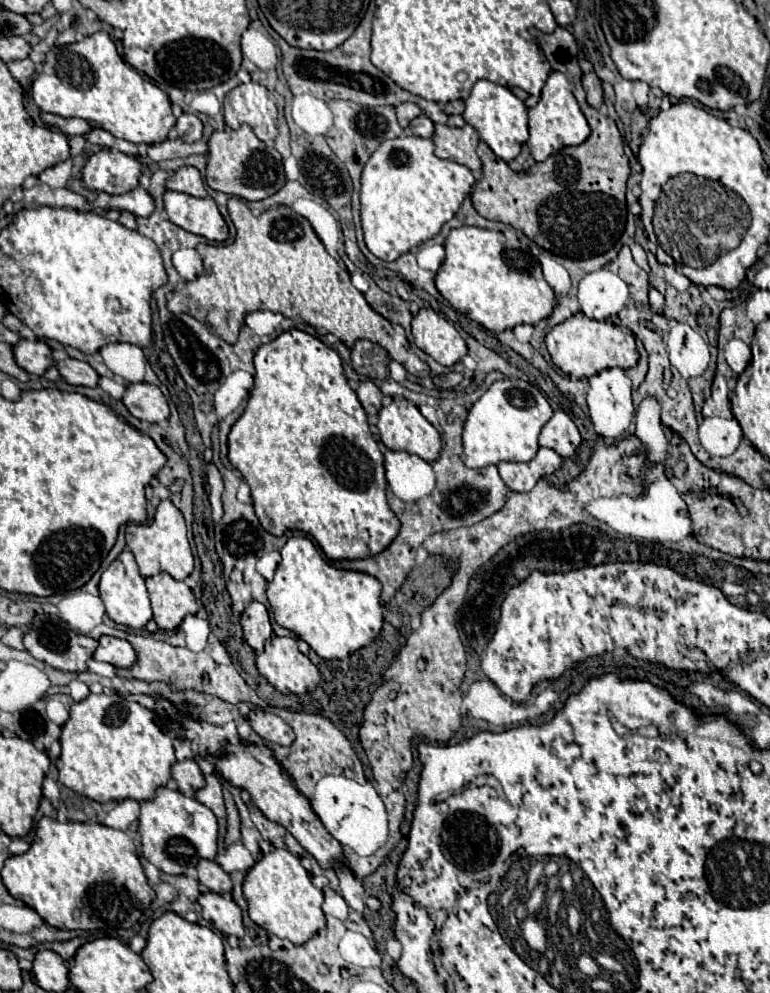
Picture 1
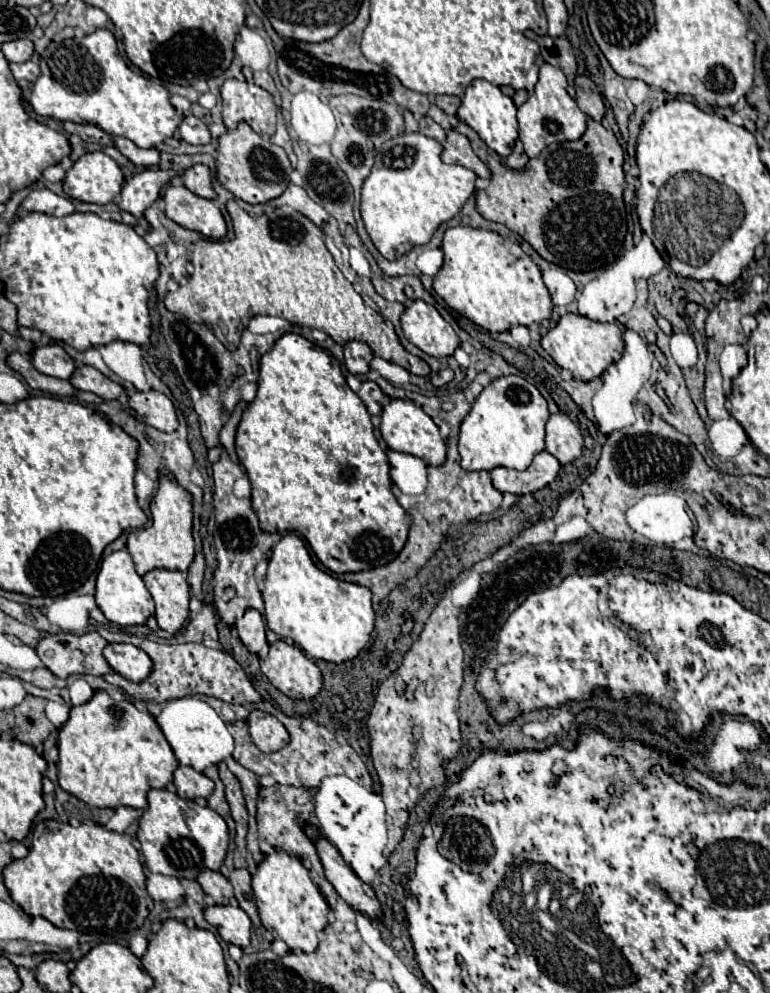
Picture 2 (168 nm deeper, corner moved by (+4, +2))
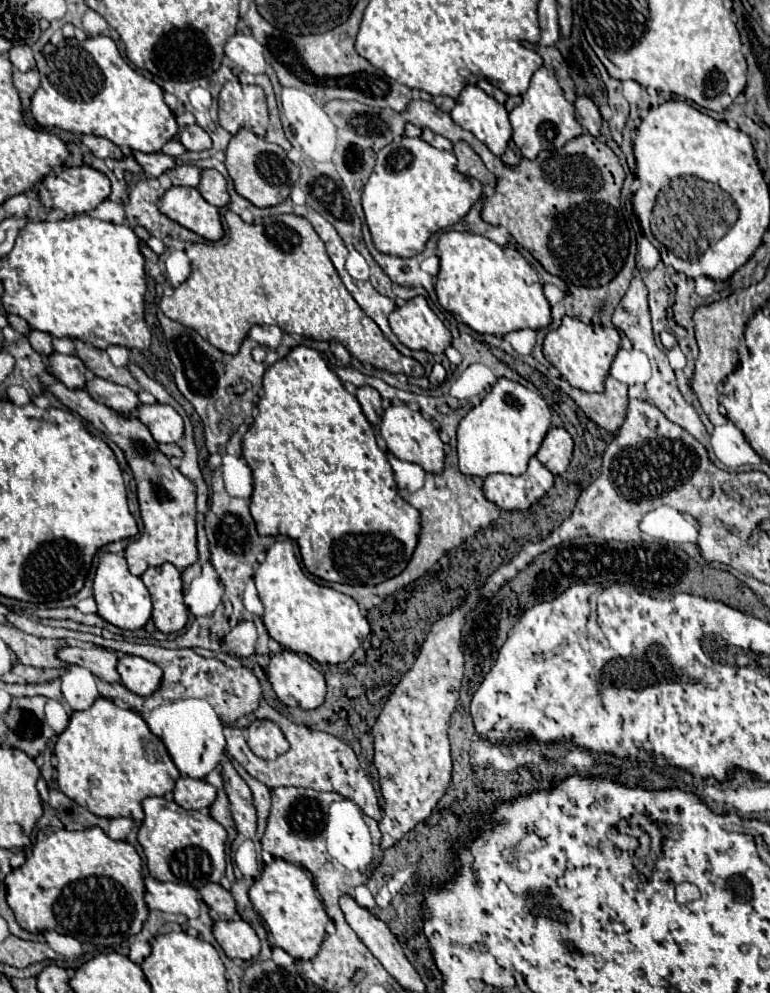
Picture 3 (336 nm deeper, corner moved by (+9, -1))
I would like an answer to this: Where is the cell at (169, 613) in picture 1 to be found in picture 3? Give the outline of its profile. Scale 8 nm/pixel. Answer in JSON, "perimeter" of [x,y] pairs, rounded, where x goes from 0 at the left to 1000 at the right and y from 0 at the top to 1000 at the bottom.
{"perimeter":[[[212,567],[194,571],[186,585],[199,601],[199,627],[204,633],[209,637],[235,635],[245,623],[245,613],[238,607],[235,575],[222,567]]]}

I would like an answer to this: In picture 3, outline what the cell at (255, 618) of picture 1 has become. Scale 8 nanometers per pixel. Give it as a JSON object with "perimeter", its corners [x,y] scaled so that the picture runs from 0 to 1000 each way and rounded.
{"perimeter":[[[313,625],[308,631],[303,631],[292,641],[290,641],[297,658],[310,664],[321,664],[331,658],[331,646],[334,646],[334,635],[326,625]]]}

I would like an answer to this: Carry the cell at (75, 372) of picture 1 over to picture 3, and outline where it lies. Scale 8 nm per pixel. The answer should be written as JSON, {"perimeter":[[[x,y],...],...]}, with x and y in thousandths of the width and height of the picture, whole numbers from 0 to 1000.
{"perimeter":[[[123,380],[121,384],[113,386],[113,396],[118,396],[118,400],[155,416],[178,416],[178,410],[183,408],[181,400],[175,394],[170,394],[168,390],[152,388],[147,384],[136,384],[131,380]]]}

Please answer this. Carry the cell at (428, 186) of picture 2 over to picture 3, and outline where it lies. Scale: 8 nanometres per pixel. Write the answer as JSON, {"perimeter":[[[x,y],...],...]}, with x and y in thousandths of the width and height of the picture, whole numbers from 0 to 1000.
{"perimeter":[[[523,138],[518,146],[503,146],[490,154],[490,164],[487,170],[471,190],[471,212],[474,212],[474,221],[484,239],[487,249],[495,255],[503,257],[516,257],[516,259],[539,259],[552,251],[555,241],[578,229],[586,229],[591,225],[596,225],[609,210],[614,208],[614,204],[625,198],[625,184],[617,182],[614,178],[599,176],[594,170],[594,160],[586,152],[570,152],[565,148],[560,148],[557,144],[552,144],[549,140],[531,140]]]}

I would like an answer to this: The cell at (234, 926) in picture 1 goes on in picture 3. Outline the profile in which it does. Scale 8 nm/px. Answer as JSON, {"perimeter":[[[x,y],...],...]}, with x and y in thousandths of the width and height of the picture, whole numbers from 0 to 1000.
{"perimeter":[[[310,923],[300,927],[282,927],[277,934],[277,940],[297,966],[326,968],[339,958],[334,940],[326,936],[323,930],[318,930]]]}

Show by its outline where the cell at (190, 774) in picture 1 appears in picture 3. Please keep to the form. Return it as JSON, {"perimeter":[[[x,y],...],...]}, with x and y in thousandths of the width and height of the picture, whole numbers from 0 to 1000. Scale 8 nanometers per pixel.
{"perimeter":[[[232,782],[225,795],[227,809],[238,815],[271,815],[282,803],[282,795],[264,784]]]}

